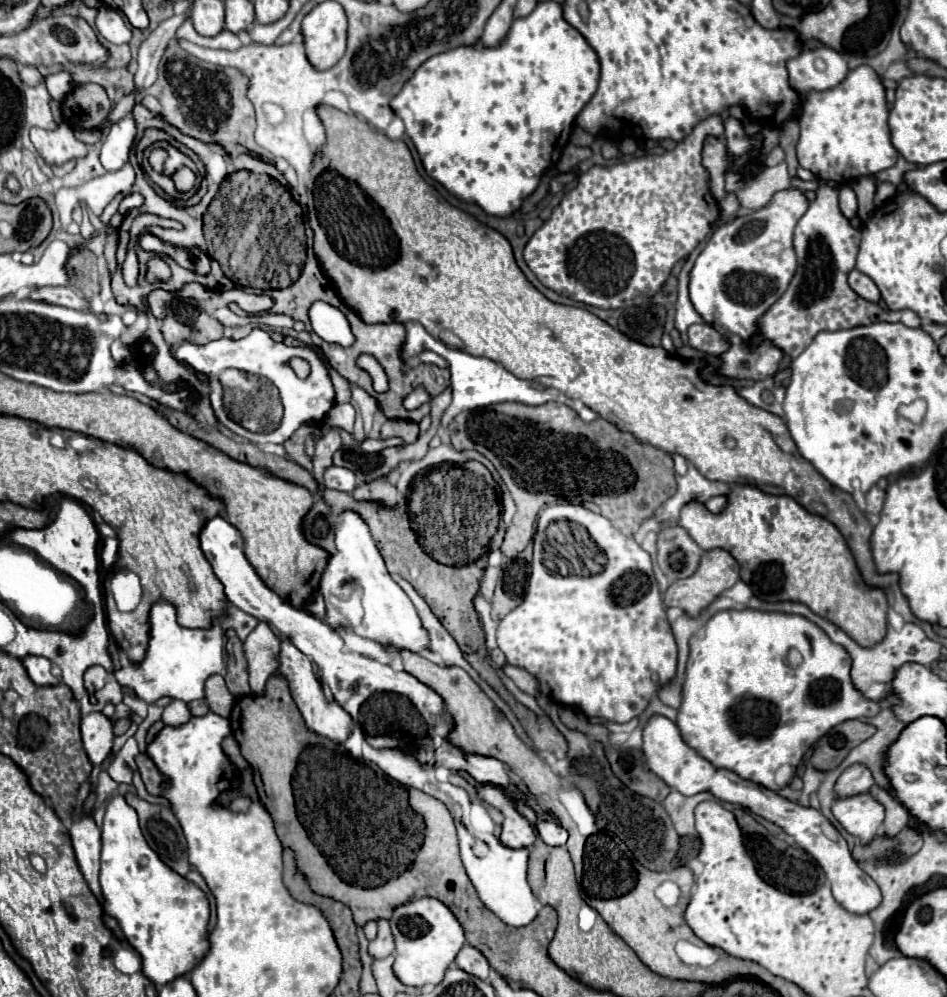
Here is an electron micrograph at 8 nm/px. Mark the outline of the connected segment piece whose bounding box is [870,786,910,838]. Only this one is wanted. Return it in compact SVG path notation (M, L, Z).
M874 786L874 788L870 788L870 794L872 794L872 798L878 800L878 802L884 806L884 810L886 810L884 834L886 834L888 838L894 838L894 836L908 824L908 820L910 820L906 808L904 808L900 802L896 802L896 800L890 796L890 792L886 792L884 788Z

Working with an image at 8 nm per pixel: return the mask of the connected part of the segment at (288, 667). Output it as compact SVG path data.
M282 642L282 650L280 650L280 668L278 672L288 680L290 684L290 692L292 692L292 698L306 722L306 726L324 736L324 738L330 738L332 742L346 742L346 738L352 734L352 718L348 712L344 712L340 706L336 706L336 702L328 702L326 696L324 696L324 690L314 674L314 668L312 668L312 662L310 658L306 658L294 644L290 642Z

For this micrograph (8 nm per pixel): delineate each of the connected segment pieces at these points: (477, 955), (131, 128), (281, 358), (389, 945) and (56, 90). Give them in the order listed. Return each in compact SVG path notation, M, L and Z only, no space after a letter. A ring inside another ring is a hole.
M464 946L458 956L456 956L456 966L476 978L482 978L482 980L488 980L488 974L490 974L490 964L488 960L482 956L482 952L478 952L476 948L472 946Z
M128 112L126 118L114 122L114 126L110 128L108 136L102 142L100 160L108 172L114 172L124 162L128 162L128 154L130 154L134 136L136 136L136 120L132 112Z
M254 328L246 338L242 340L230 340L230 338L220 338L220 340L212 340L208 344L190 344L190 342L182 342L180 346L176 346L174 350L174 356L186 364L190 364L196 372L202 372L210 378L210 398L212 398L212 408L216 412L216 416L222 420L222 424L226 426L236 426L230 418L226 418L226 412L222 408L222 386L220 386L220 380L218 380L218 374L226 368L238 368L238 370L246 370L250 374L256 374L256 376L264 376L264 378L270 378L270 382L280 390L280 402L284 406L284 416L282 416L282 422L280 426L270 432L270 434L252 434L252 436L246 436L250 442L274 442L274 444L284 444L292 434L294 430L302 424L302 422L320 422L328 410L334 406L334 386L332 386L332 380L330 380L330 374L328 374L328 368L326 368L326 362L318 356L318 352L314 348L308 348L308 346L286 346L282 342L274 342L270 332L266 332L264 328ZM294 356L300 356L300 358L306 358L312 366L312 372L306 380L300 380L294 370L288 366L288 360L294 358Z
M378 920L378 936L374 940L370 940L368 954L372 958L386 958L392 952L394 952L394 938L390 932L390 924L388 924L388 920Z
M66 71L51 74L45 79L45 85L49 94L54 100L57 101L63 100L64 96L70 92L72 89L71 83L72 77Z

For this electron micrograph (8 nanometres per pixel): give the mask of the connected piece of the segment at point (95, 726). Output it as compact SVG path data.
M92 712L82 718L82 742L92 764L102 764L112 752L112 722L102 712Z

